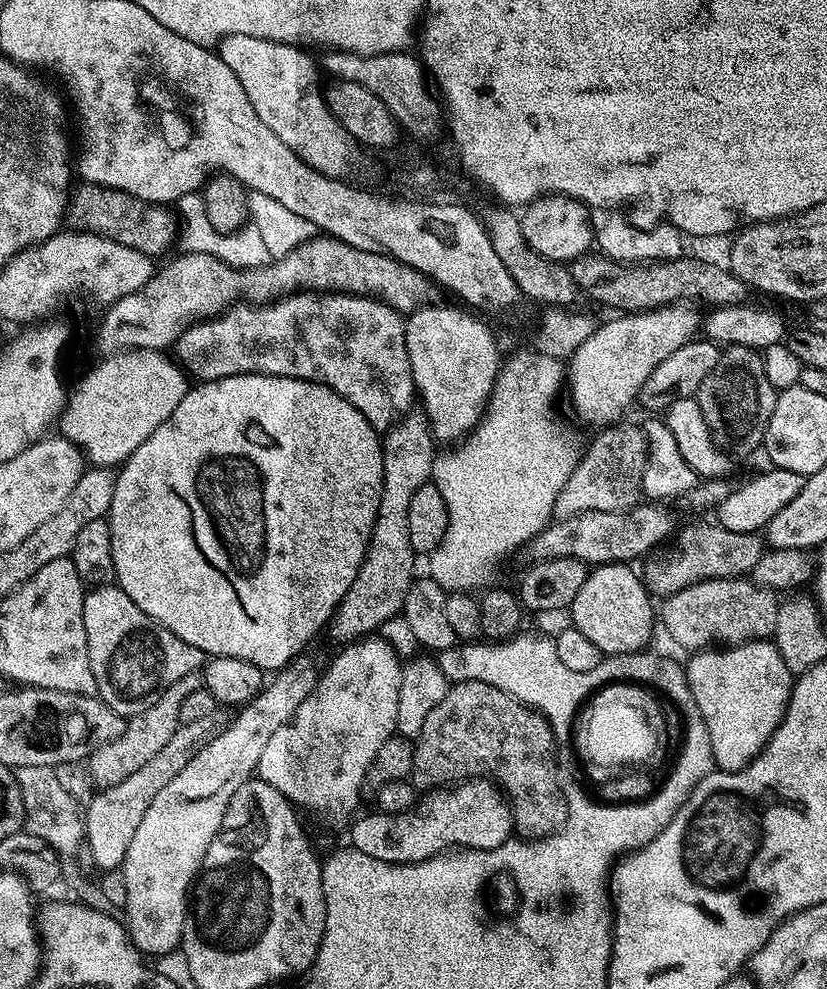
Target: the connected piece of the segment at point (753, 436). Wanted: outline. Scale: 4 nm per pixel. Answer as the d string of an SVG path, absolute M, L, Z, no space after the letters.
M729 343L720 353L720 361L714 366L710 374L700 384L694 399L702 410L706 418L708 428L712 435L717 438L729 440L730 443L736 444L740 452L748 452L752 448L752 443L759 441L764 435L764 430L770 422L770 414L774 410L774 402L778 395L778 389L766 378L766 366L764 365L763 355L755 348L748 348L746 345Z

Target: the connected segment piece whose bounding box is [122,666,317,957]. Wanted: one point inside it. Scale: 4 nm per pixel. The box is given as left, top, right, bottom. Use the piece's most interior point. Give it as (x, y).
(160, 866)

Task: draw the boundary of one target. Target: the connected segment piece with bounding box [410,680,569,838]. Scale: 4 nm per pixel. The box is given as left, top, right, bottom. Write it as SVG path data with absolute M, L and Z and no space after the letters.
M467 680L452 684L438 706L426 715L421 732L414 737L410 783L418 790L432 790L449 782L463 782L483 774L502 789L512 805L512 823L524 838L543 838L564 827L568 817L568 799L560 787L556 738L548 719L510 694L486 682Z

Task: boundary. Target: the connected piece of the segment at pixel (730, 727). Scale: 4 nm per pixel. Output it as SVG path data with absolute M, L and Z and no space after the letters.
M771 639L749 640L746 644L728 646L723 650L701 650L691 659L686 664L690 694L694 694L694 702L706 722L716 768L722 772L741 772L760 755L783 722L792 697L794 674L786 662L782 662L782 654Z

